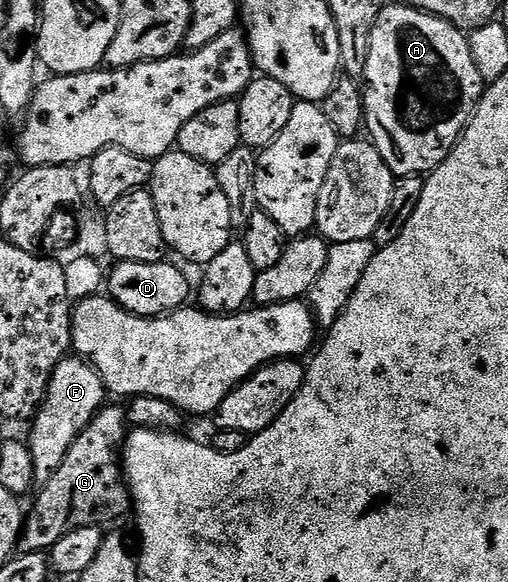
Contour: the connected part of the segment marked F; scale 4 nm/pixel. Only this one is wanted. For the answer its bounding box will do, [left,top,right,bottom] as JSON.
[26,358,106,486]

